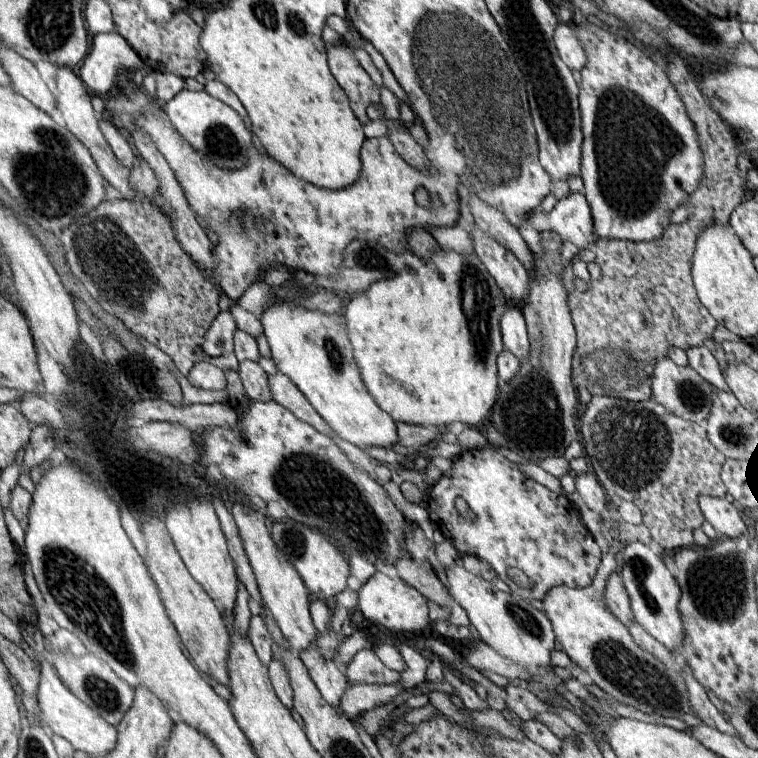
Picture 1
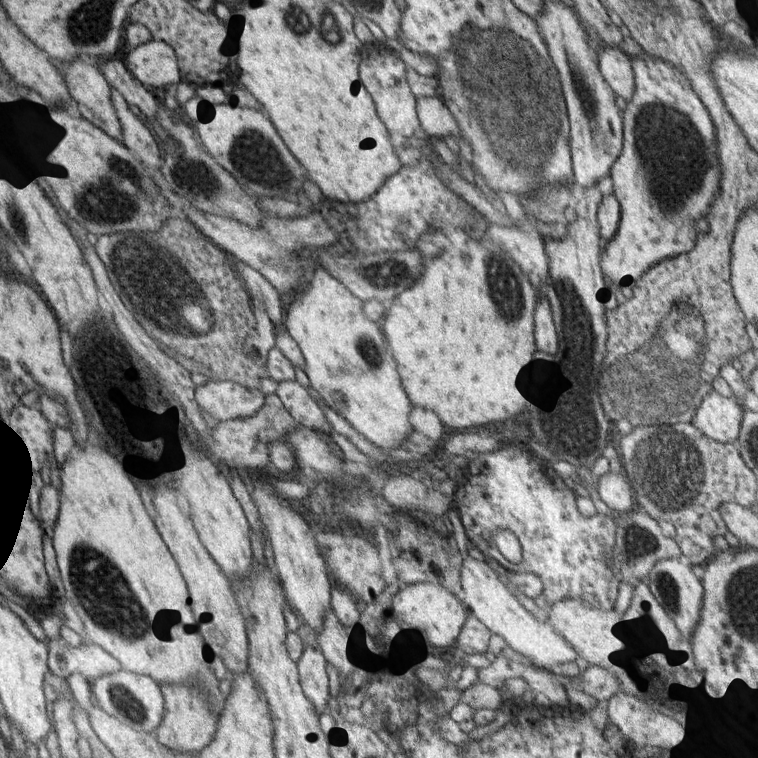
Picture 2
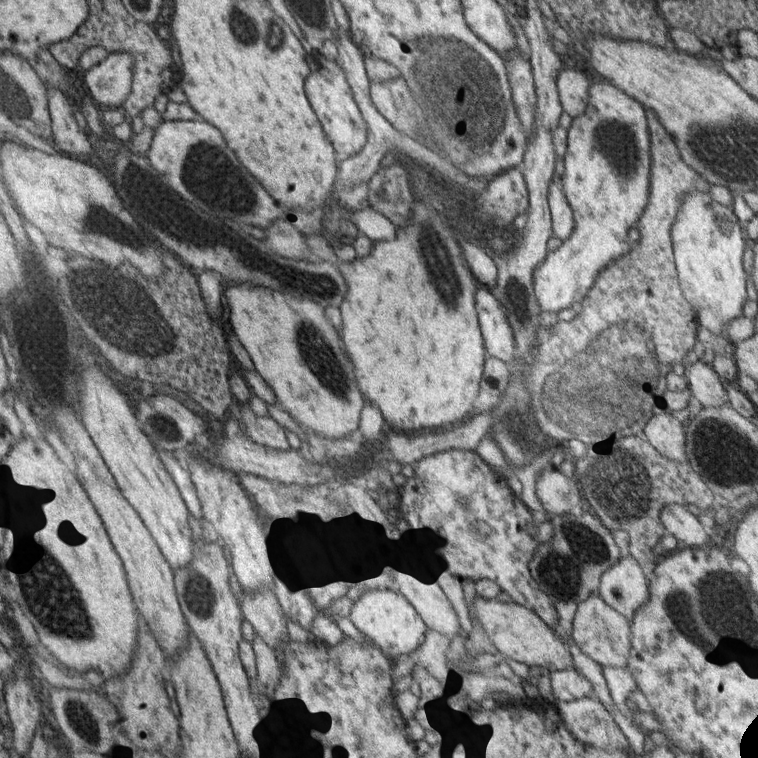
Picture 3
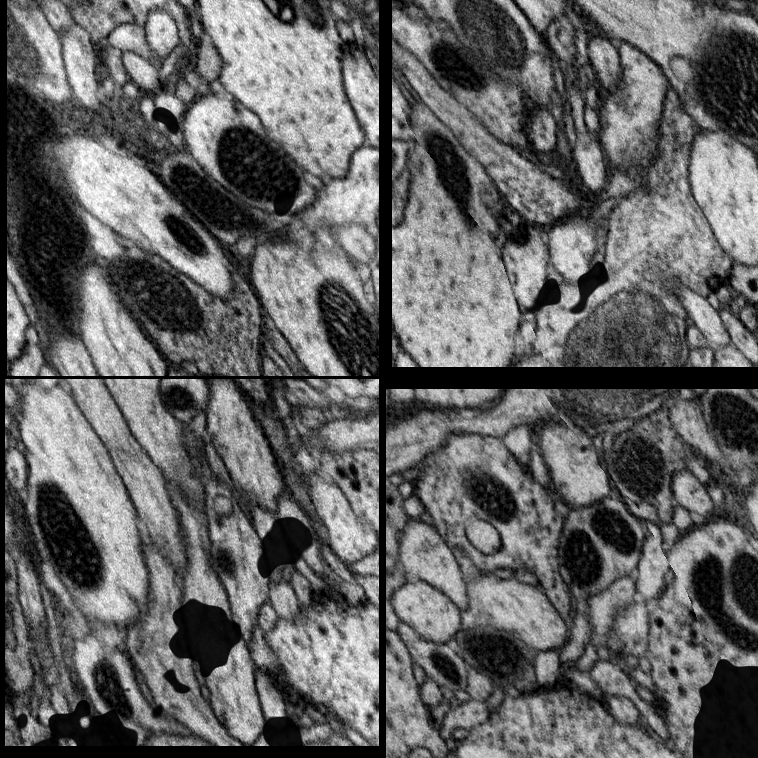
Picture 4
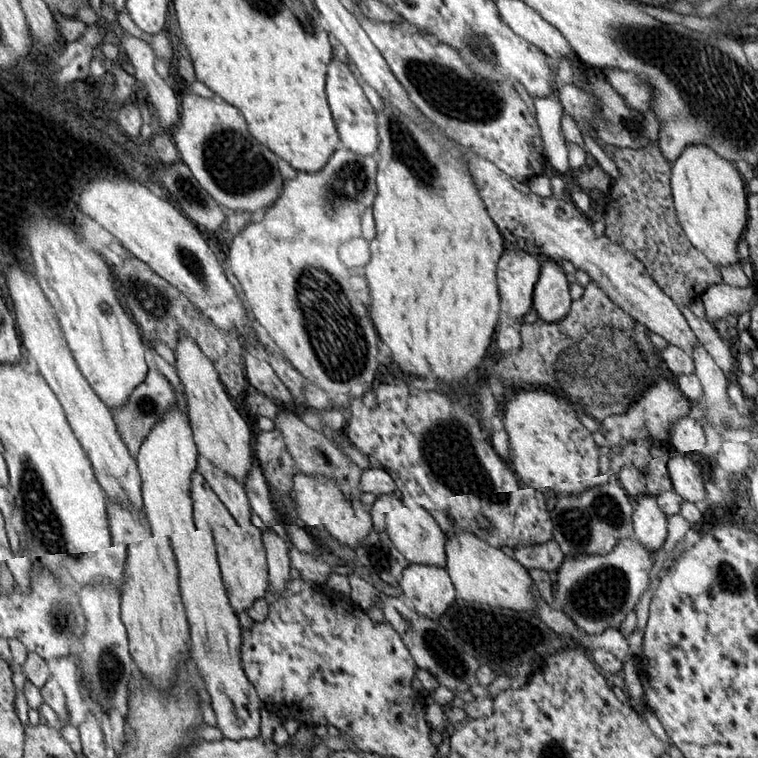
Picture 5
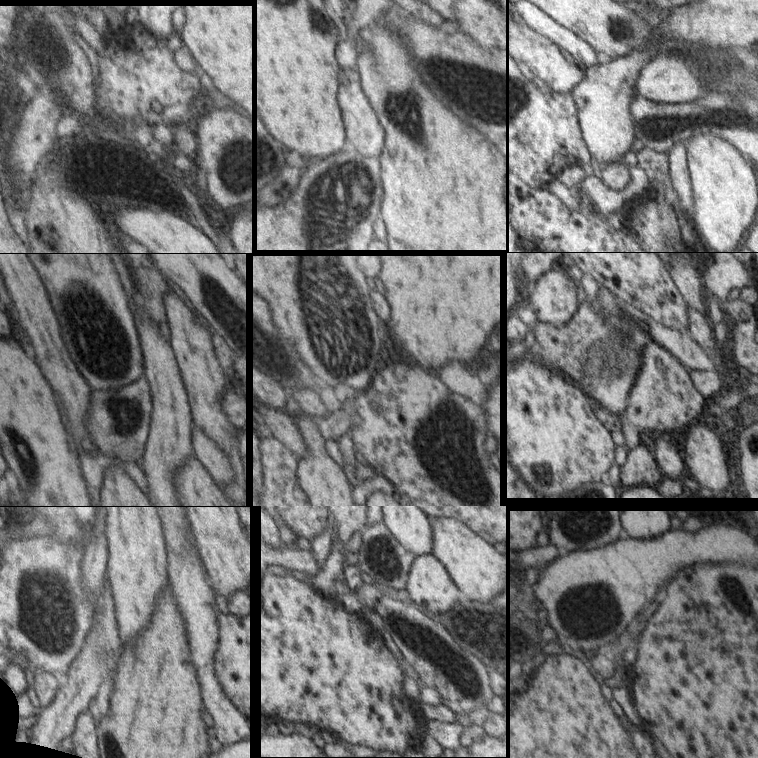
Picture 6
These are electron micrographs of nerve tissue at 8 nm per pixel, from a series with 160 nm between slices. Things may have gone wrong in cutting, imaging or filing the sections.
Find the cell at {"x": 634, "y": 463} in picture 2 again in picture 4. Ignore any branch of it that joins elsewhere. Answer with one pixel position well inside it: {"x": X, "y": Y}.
{"x": 641, "y": 462}

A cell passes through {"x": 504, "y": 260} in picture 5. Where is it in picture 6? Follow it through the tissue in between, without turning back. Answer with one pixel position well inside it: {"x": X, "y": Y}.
{"x": 535, "y": 262}

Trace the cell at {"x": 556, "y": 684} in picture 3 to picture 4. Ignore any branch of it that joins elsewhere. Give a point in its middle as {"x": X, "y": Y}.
{"x": 612, "y": 681}

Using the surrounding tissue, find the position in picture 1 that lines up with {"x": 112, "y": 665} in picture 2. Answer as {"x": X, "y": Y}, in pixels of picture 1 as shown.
{"x": 81, "y": 654}

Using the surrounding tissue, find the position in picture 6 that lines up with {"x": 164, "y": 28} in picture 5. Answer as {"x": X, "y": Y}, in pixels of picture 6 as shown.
{"x": 171, "y": 32}

